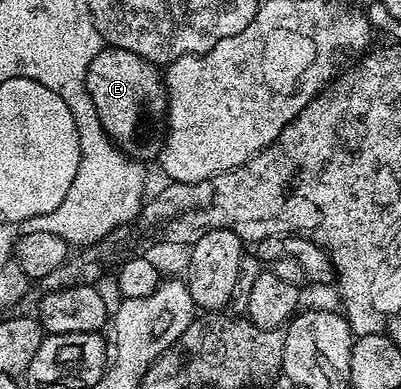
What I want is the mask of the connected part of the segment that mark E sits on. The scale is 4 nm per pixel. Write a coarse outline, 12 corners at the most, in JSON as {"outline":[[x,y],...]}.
{"outline":[[107,45],[86,86],[127,156],[160,155],[168,93],[157,69]]}

